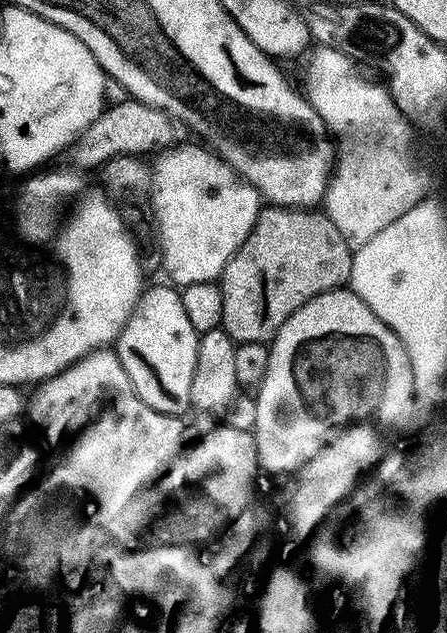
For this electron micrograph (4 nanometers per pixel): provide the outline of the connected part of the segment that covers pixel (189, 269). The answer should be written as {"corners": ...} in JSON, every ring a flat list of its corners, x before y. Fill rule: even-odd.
{"corners":[[176,144,170,148,164,149,163,154,156,162,153,162,153,169,151,171,151,196,150,204,153,211,153,226,157,231,157,238,159,234,159,250,163,253,163,266,167,269,167,274,172,283,176,287,182,288,189,284,201,284,202,282,214,282,222,274,225,264,237,252,237,248,241,248,241,244,249,236,249,232,253,228,253,224,257,220,261,209,261,199,259,193,251,187,243,178,239,177,239,173,229,165,228,162,223,161,218,154,212,152,206,145,201,146,187,146,188,144]]}

